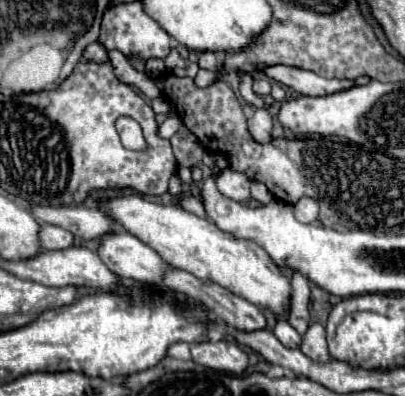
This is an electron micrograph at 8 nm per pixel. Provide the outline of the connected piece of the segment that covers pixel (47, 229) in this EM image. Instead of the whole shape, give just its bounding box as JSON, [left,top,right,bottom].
[39,223,75,251]

